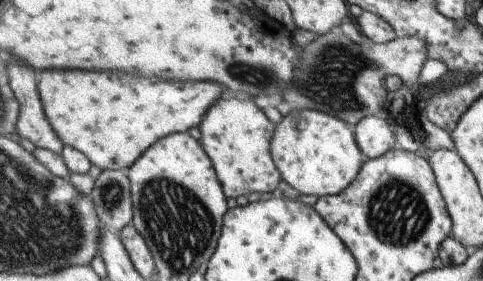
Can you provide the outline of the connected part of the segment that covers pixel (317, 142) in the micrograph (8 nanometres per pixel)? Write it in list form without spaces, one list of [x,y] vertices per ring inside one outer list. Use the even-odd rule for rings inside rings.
[[[314,109],[291,111],[274,124],[270,154],[281,180],[300,194],[316,198],[343,191],[366,160],[344,121]]]

